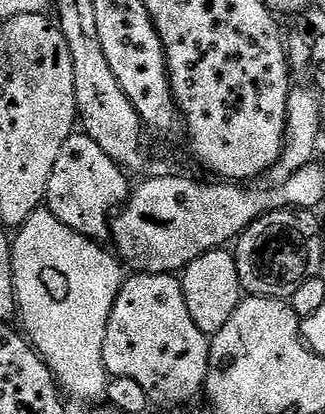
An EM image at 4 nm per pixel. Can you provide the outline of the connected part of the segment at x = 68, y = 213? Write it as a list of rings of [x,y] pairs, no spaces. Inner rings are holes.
[[[82,131],[71,134],[61,146],[53,175],[49,175],[45,207],[58,221],[91,241],[106,242],[111,237],[111,223],[117,210],[129,196],[128,174],[89,135]]]

